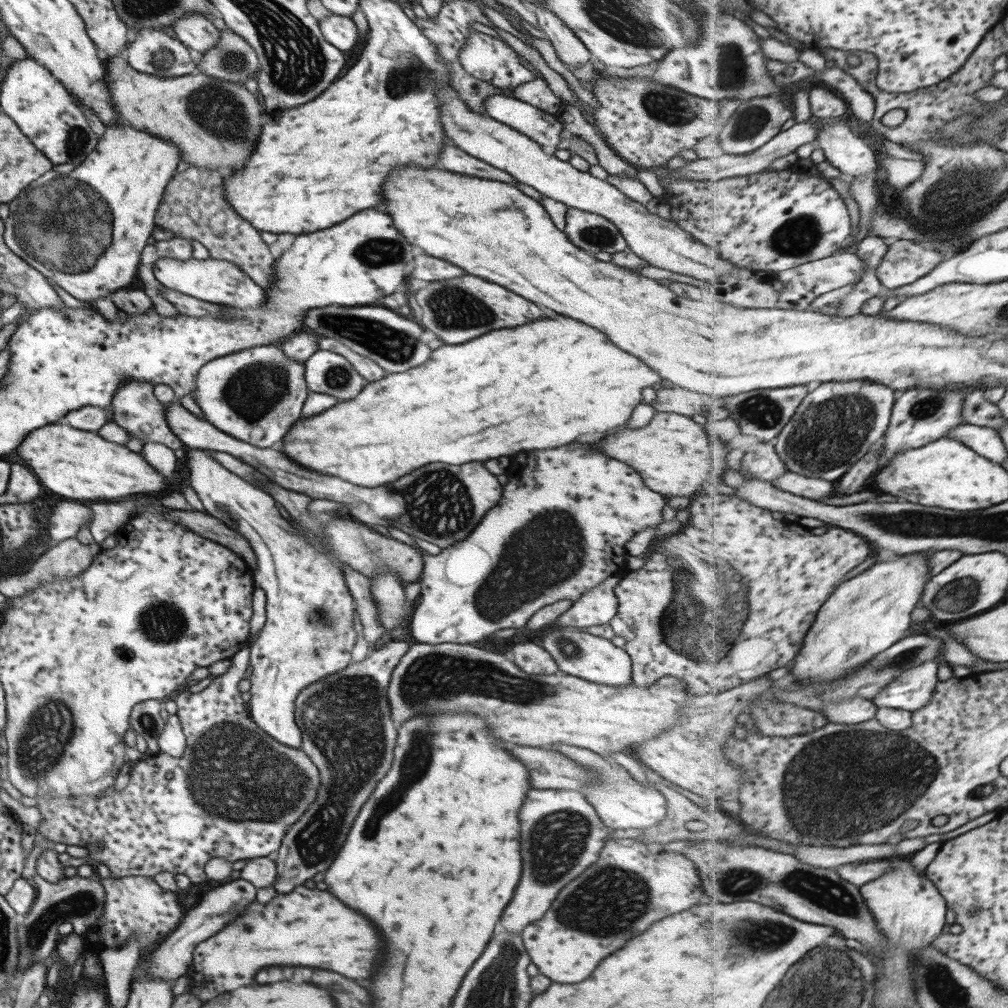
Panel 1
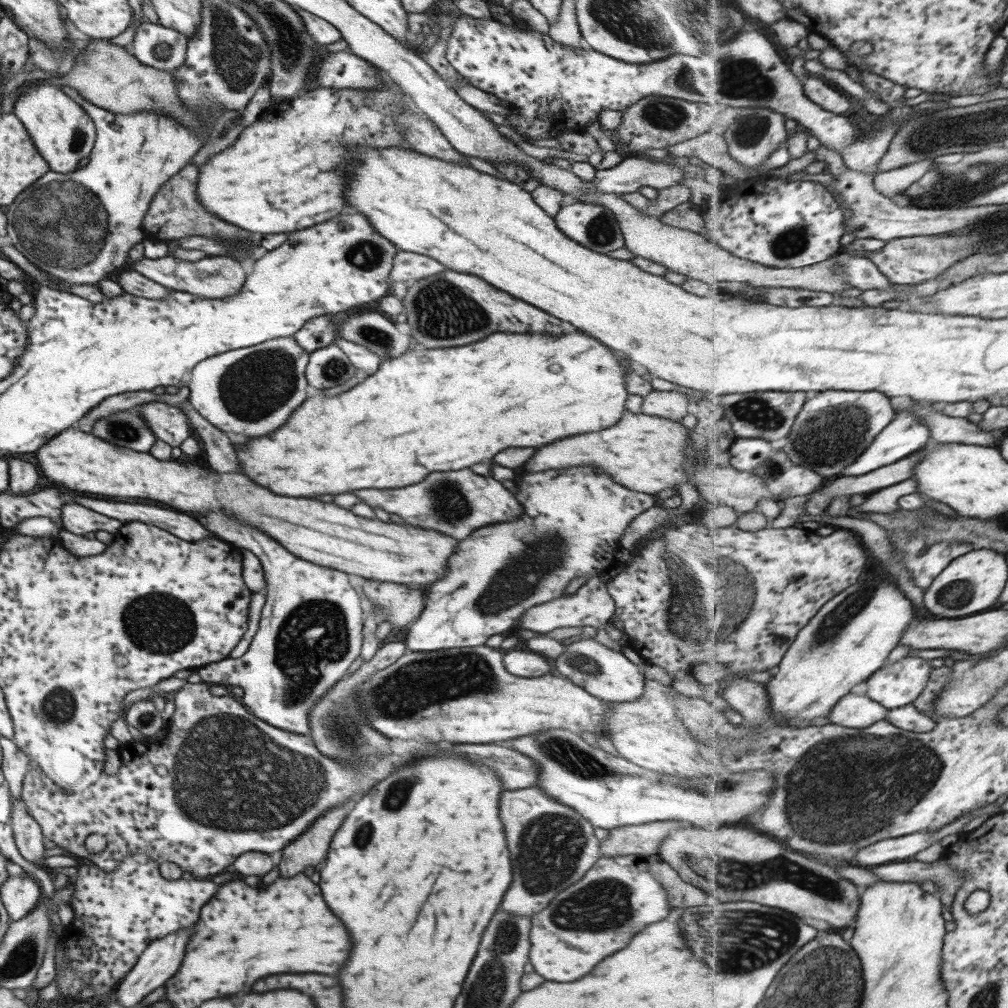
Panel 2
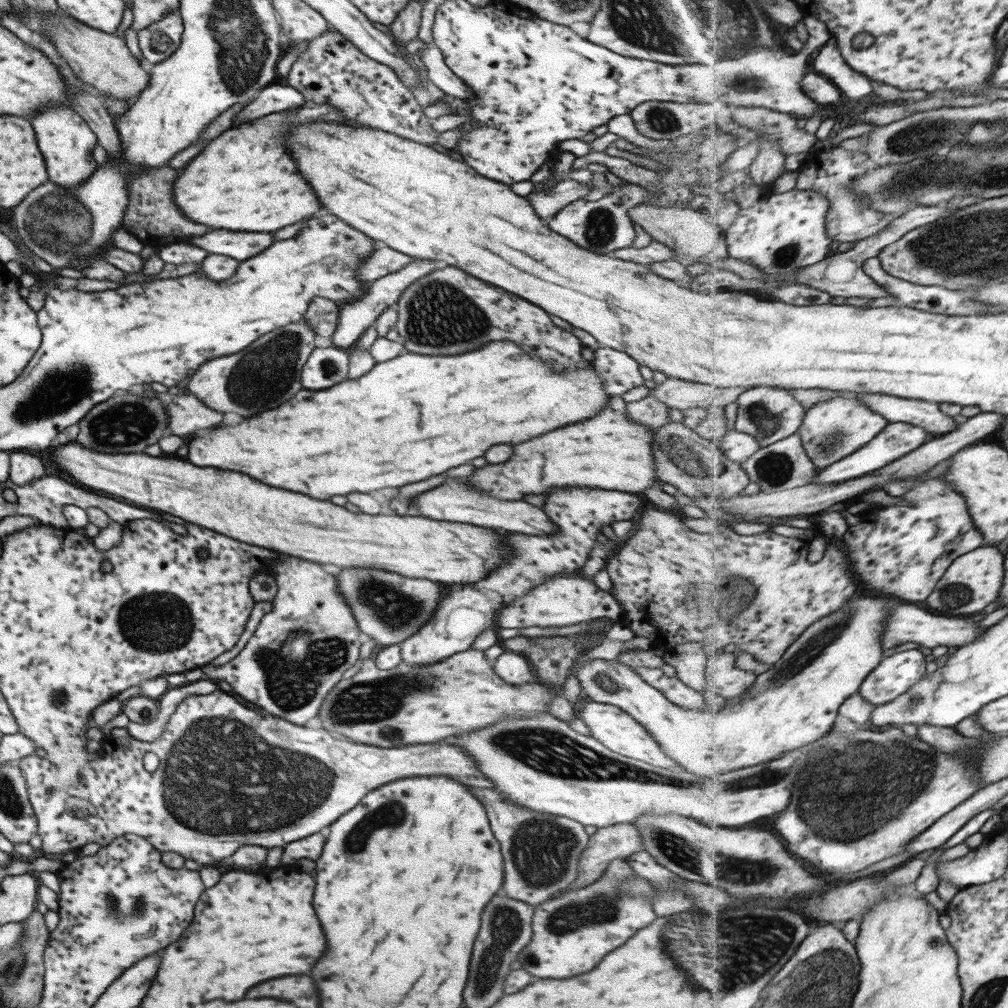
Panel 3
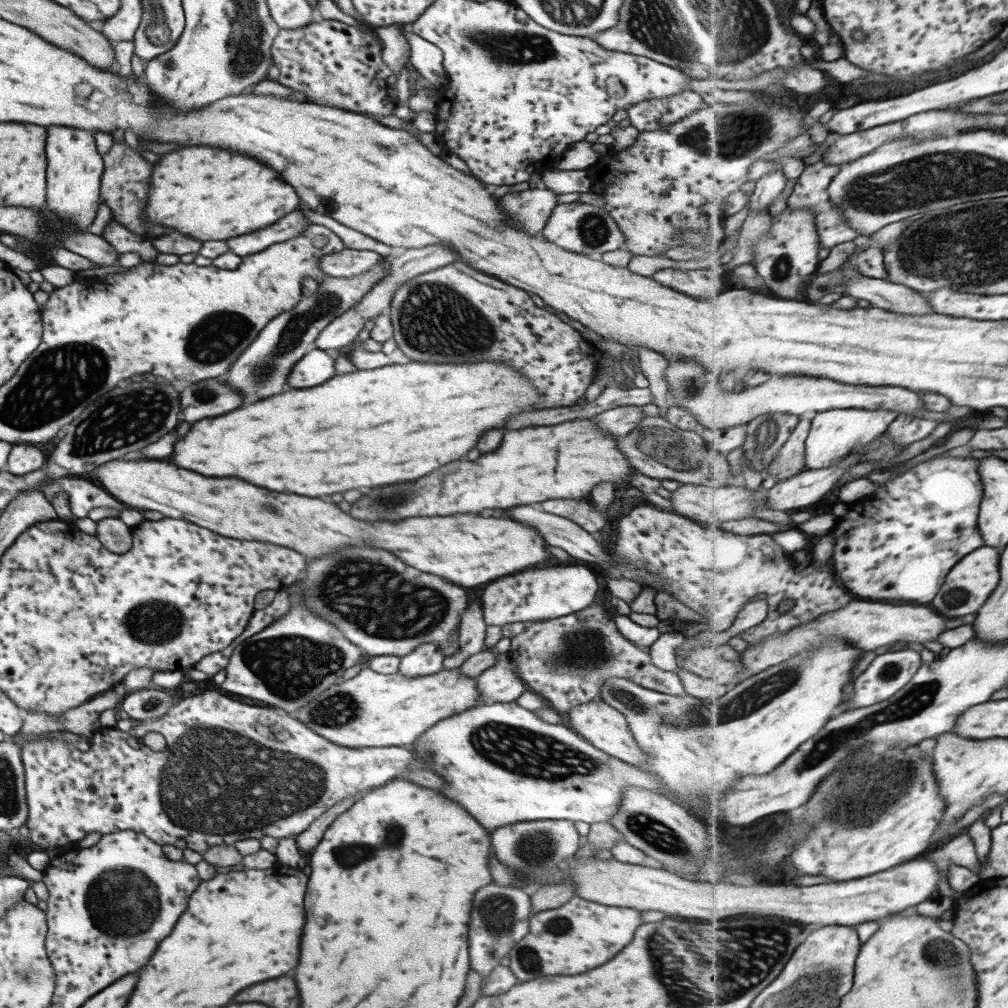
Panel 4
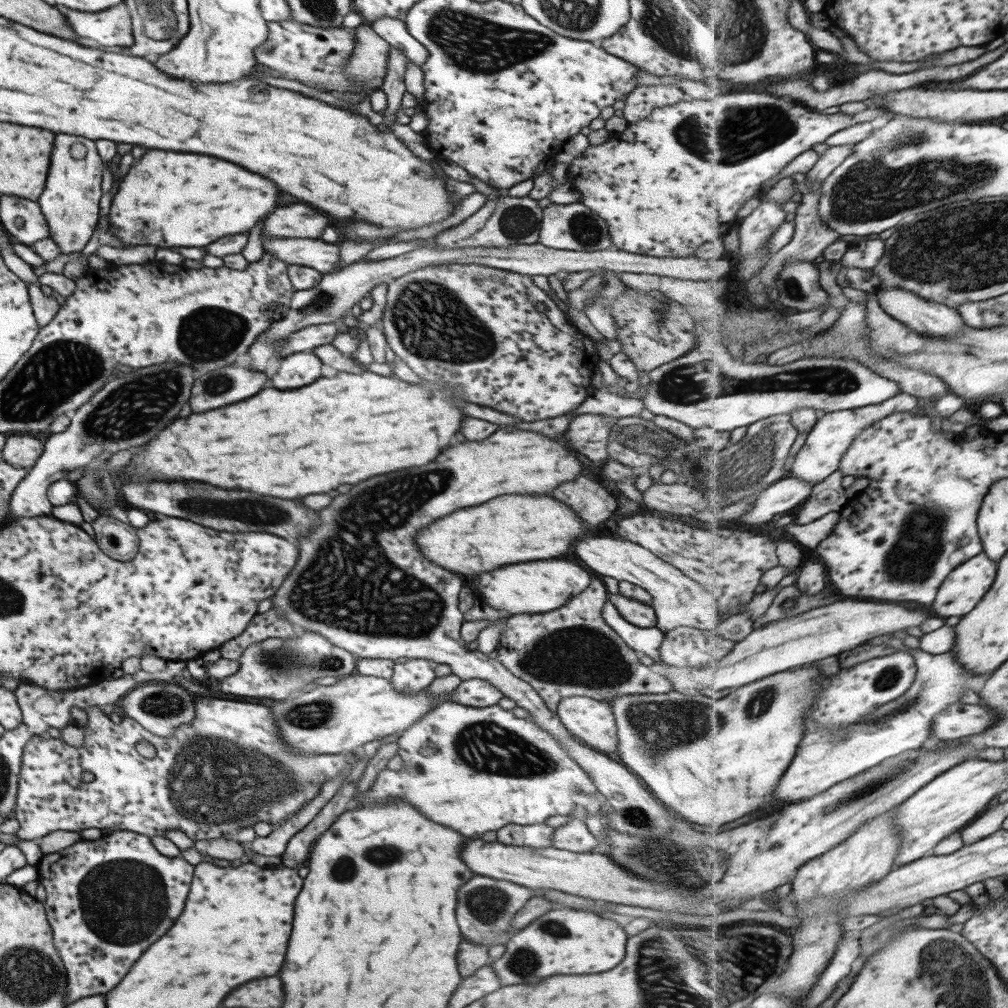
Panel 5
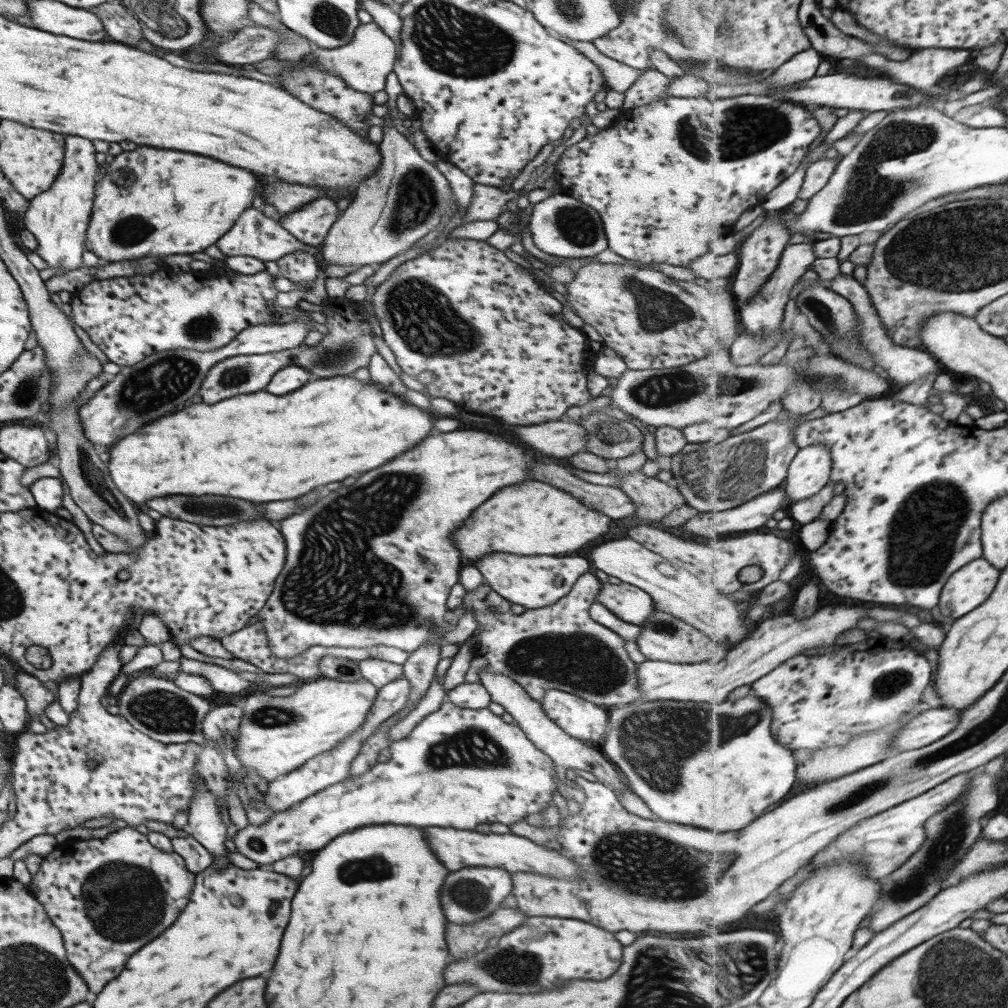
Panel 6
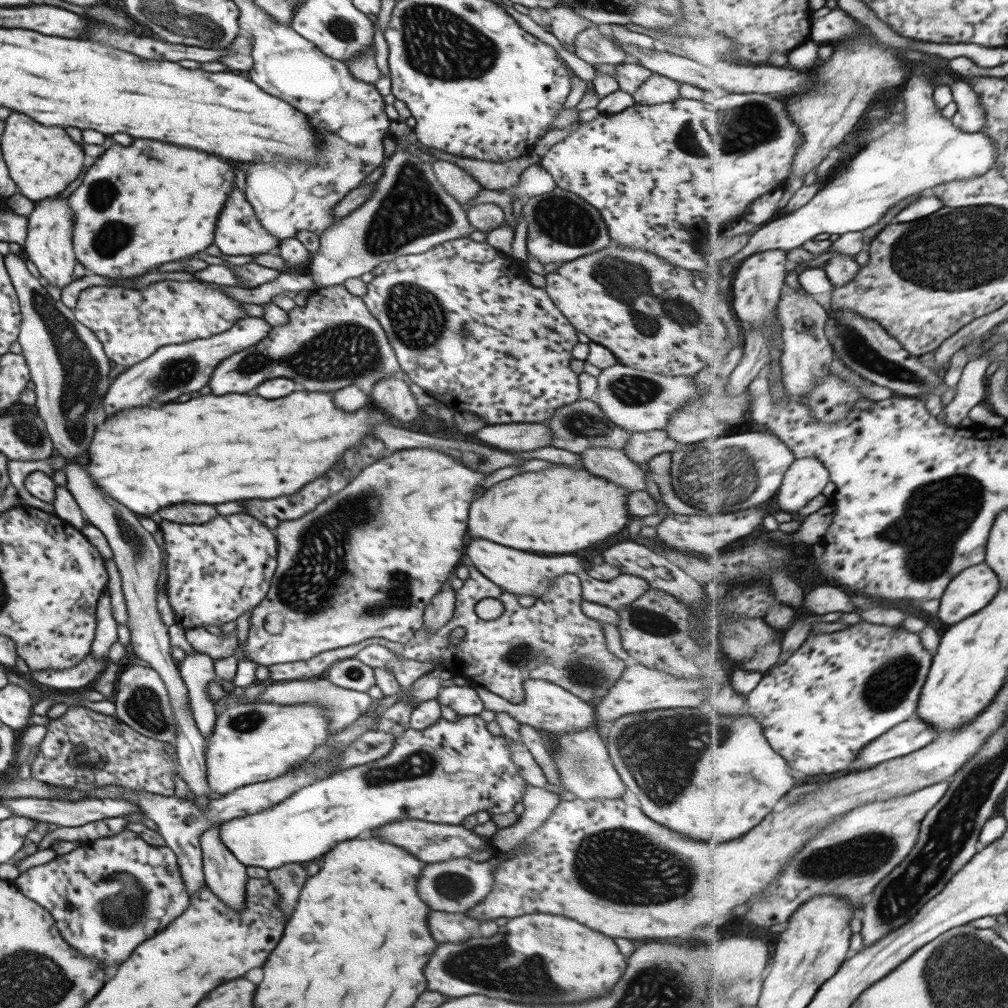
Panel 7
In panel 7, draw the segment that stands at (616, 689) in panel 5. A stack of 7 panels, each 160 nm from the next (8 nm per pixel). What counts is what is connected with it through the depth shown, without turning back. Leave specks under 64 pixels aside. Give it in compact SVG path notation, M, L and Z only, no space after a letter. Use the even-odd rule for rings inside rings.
M461 555L459 564L467 567L469 578L454 591L451 619L435 632L428 632L421 626L405 644L376 637L371 642L388 648L399 658L429 664L437 661L436 667L443 666L452 672L452 676L459 676L477 688L487 689L511 704L524 699L522 686L529 679L552 682L590 703L607 694L627 663L607 650L599 623L581 613L581 583L576 574L558 576L531 607L521 608L514 594L501 590L485 578L465 555ZM481 598L499 600L503 604L503 613L493 620L477 618L475 603ZM454 628L464 628L464 635L456 645L448 641L448 634Z

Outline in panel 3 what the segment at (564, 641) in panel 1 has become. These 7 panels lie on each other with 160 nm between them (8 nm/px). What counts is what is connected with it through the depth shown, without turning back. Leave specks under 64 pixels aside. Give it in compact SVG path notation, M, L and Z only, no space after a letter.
M867 592L854 594L854 597L837 612L821 618L788 648L780 661L768 671L755 677L754 685L743 696L729 698L723 706L706 705L703 710L681 709L669 702L658 690L641 680L641 677L627 665L617 660L589 659L581 661L573 674L581 687L581 700L616 706L625 711L639 725L649 731L650 737L665 751L665 756L673 758L675 763L691 773L697 779L721 776L722 774L762 765L781 758L789 751L797 750L809 744L815 744L832 730L841 705L852 694L859 693L865 679L884 660L885 621L893 602L889 598L871 598Z

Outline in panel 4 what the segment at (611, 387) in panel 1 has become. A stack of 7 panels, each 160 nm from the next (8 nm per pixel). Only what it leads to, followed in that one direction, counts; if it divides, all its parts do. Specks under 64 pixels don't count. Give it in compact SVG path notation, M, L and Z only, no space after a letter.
M409 360L404 364L391 363L387 366L372 368L371 370L355 370L347 374L333 375L326 380L321 386L313 386L307 390L289 390L285 394L277 394L277 396L269 396L265 400L253 402L245 408L237 408L225 416L217 416L217 418L203 418L201 422L193 424L187 432L187 436L183 440L179 440L173 448L171 454L171 462L175 466L193 470L197 474L205 474L205 476L235 476L241 478L245 482L253 482L255 486L267 488L267 490L277 490L277 492L293 492L293 494L301 494L301 496L309 496L309 498L317 498L317 496L329 496L335 492L345 492L345 490L353 490L353 488L373 488L373 486L385 486L385 484L395 484L395 482L407 482L407 480L415 480L421 478L433 470L437 470L439 466L453 462L457 458L461 458L465 452L469 452L477 438L491 428L503 428L505 420L509 416L515 416L519 412L533 412L536 402L540 400L540 392L534 389L530 380L515 370L507 363L499 361L479 361L474 363L434 363Z

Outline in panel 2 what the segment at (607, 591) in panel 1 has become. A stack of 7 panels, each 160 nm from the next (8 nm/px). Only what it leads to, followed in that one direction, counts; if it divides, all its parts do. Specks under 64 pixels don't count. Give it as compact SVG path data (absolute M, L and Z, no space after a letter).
M593 576L581 588L577 588L577 592L571 595L565 595L564 593L551 602L529 608L521 616L521 620L518 620L516 627L541 634L554 628L563 628L563 626L593 626L593 628L599 628L599 626L608 622L614 613L614 600L607 594L606 582L597 578L597 576Z

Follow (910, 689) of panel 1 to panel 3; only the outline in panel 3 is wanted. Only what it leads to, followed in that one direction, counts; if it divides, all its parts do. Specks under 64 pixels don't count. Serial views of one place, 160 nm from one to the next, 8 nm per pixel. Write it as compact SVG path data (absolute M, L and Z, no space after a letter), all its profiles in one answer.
M919 648L899 651L893 656L884 657L881 664L865 679L859 693L868 703L874 705L887 704L908 692L927 672L928 662L925 660L925 654L920 652Z

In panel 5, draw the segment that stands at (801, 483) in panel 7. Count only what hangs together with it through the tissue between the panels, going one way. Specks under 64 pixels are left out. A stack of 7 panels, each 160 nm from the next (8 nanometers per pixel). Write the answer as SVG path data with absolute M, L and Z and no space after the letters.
M898 394L881 404L824 413L818 419L813 430L807 435L804 445L794 457L789 475L803 479L813 486L821 484L831 474L840 470L841 461L844 460L848 450L852 448L852 444L864 433L864 430L896 412L911 412L913 408L917 408L917 404L919 404L919 400L913 398L911 394Z

